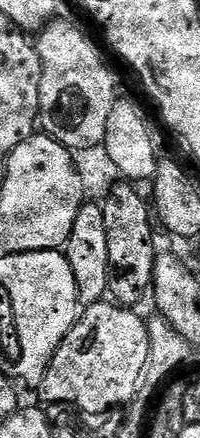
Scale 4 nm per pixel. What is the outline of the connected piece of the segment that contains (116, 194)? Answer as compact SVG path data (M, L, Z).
M119 181L110 189L101 205L109 255L107 263L109 297L115 303L131 308L135 307L142 296L146 296L151 289L153 266L158 255L158 249L154 246L153 221L149 205L145 197L143 200L135 188L137 187L129 181Z

